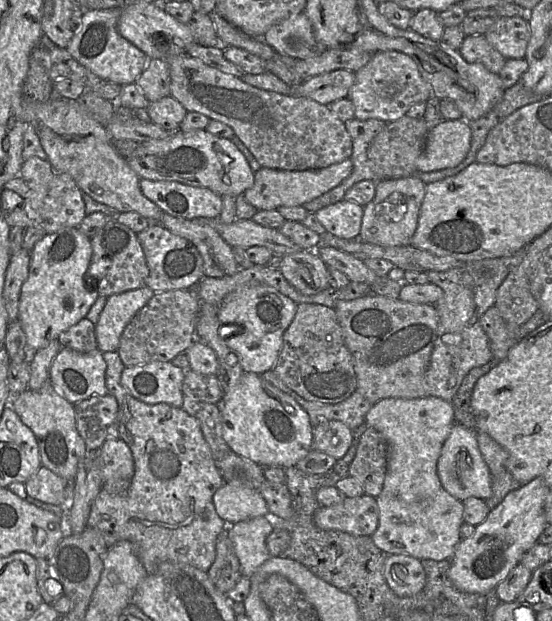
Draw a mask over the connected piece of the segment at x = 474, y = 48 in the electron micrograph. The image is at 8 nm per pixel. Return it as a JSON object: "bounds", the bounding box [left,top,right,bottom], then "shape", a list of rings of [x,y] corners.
{"bounds":[458,35,507,74],"shape":[[[484,35],[466,36],[458,50],[466,62],[481,64],[494,74],[499,74],[507,60]]]}

